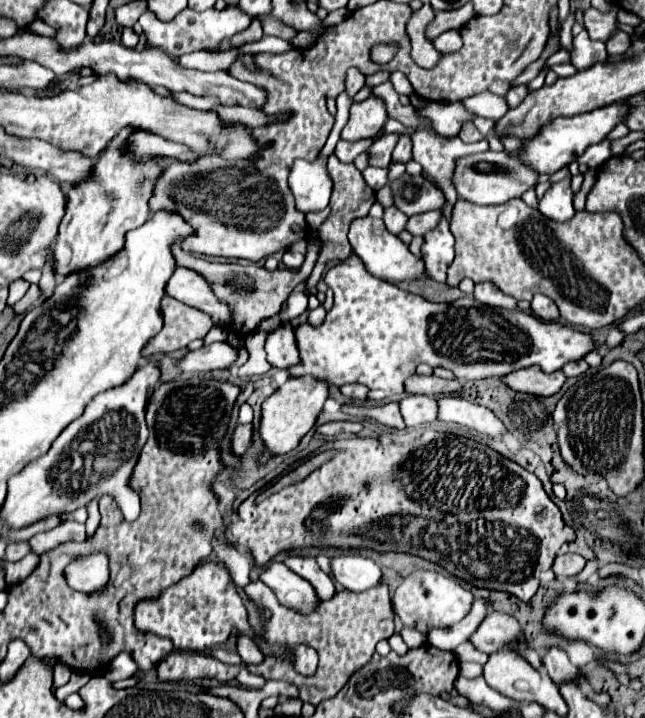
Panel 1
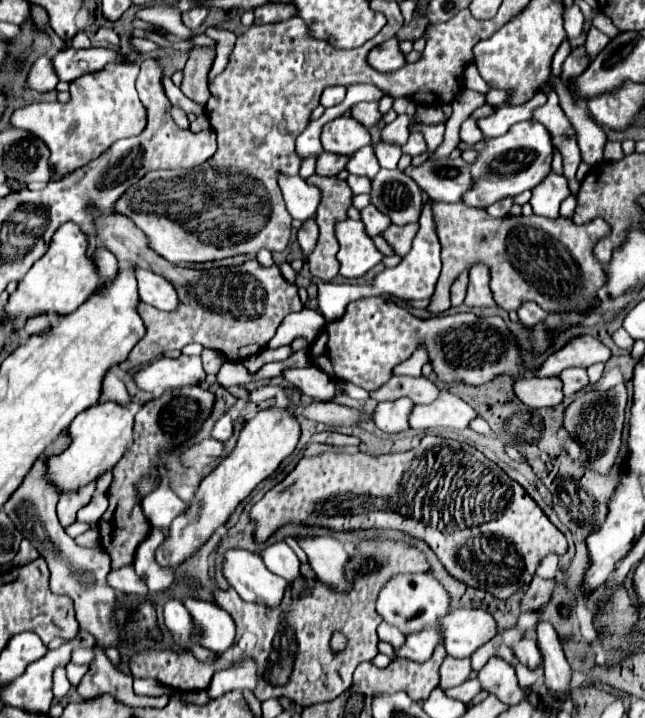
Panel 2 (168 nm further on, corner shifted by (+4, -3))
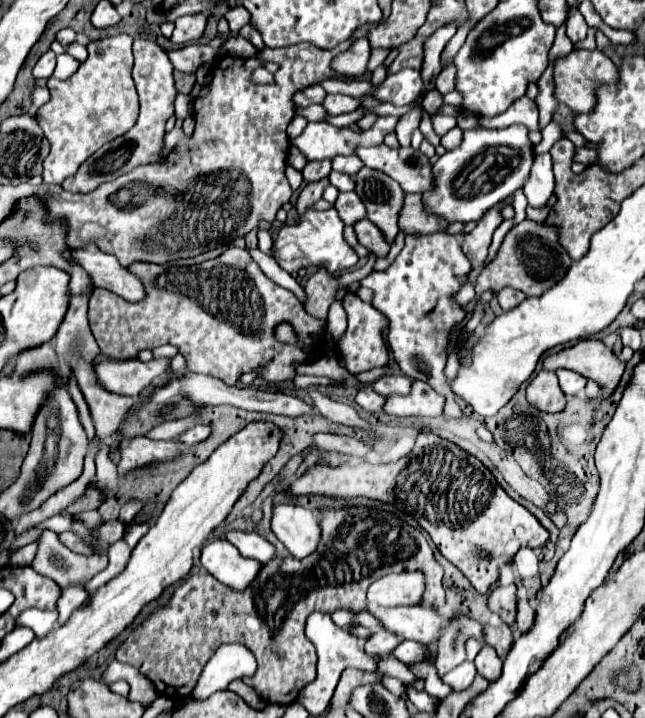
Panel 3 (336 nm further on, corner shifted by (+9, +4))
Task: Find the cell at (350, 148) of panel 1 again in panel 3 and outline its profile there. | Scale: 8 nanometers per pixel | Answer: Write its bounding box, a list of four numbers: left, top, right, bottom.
[301,159,331,183]

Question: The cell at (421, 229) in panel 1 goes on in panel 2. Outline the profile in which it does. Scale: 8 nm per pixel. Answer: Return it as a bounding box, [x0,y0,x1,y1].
[382,222,418,256]

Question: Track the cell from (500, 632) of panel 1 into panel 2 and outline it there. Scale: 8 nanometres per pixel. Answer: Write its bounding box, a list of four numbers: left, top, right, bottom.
[440,610,498,658]

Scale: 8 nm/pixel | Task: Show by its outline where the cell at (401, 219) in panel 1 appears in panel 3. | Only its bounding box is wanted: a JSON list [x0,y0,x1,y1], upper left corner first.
[333,193,365,225]

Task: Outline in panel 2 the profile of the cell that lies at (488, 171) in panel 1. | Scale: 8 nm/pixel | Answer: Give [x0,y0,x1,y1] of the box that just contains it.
[406,158,474,202]

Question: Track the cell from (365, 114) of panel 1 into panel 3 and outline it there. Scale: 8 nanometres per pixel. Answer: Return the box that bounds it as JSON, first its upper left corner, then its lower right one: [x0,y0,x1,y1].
[291,121,385,161]

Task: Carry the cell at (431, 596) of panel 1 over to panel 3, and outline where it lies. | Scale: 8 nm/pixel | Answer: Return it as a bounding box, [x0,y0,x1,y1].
[367,571,425,607]

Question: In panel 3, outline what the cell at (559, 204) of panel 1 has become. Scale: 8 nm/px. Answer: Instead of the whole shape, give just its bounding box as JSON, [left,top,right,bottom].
[523,153,555,207]

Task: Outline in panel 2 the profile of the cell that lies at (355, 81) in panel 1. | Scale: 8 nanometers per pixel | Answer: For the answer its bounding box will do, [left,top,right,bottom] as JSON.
[320,86,346,108]

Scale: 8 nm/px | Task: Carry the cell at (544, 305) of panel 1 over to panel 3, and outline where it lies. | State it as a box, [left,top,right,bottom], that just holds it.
[495,287,527,311]

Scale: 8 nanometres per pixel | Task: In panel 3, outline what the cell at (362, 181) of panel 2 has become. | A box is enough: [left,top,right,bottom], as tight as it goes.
[329,171,355,191]

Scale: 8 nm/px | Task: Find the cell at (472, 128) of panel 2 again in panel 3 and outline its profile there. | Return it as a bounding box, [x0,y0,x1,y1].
[441,127,463,151]

